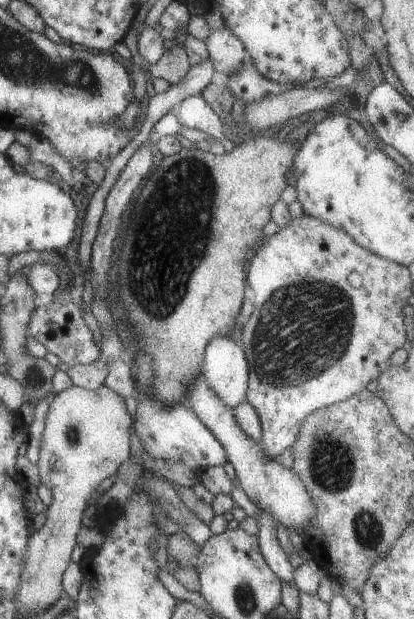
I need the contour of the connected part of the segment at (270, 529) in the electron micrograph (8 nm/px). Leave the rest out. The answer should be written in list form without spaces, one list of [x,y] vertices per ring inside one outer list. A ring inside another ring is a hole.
[[[263,511],[261,516],[255,518],[259,522],[259,544],[265,556],[267,564],[273,569],[273,572],[285,583],[294,583],[294,568],[289,561],[289,556],[279,543],[276,534],[276,526],[280,524],[271,513]]]

